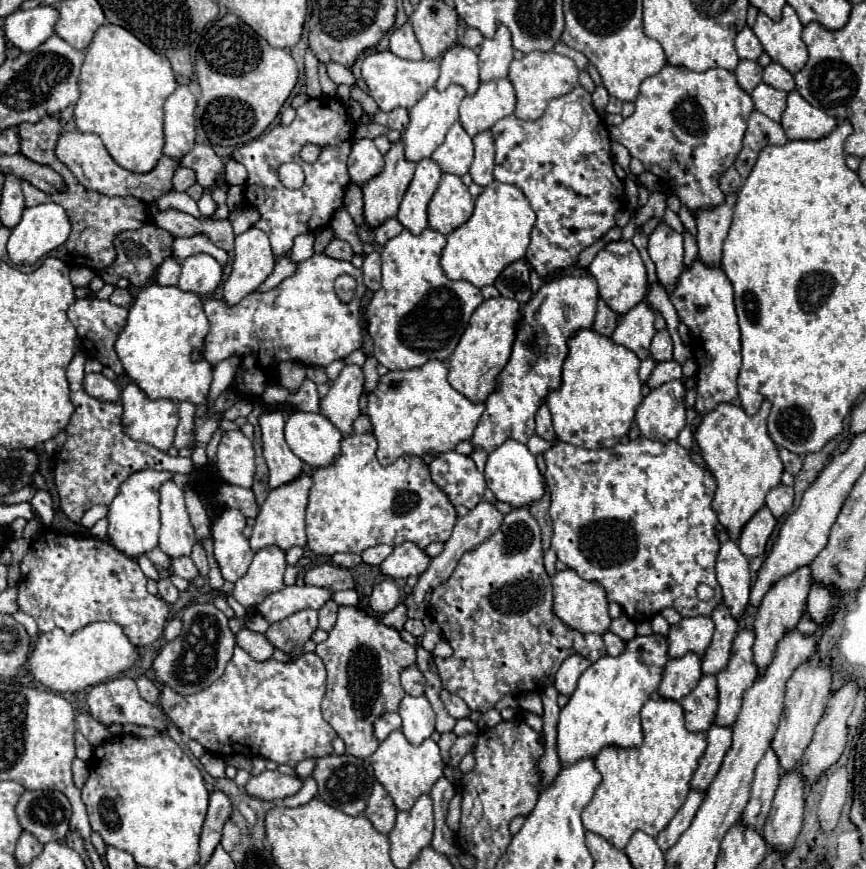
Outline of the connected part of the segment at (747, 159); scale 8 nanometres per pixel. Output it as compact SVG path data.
M754 110L748 118L748 130L744 134L742 150L734 160L734 168L738 170L742 180L748 178L748 174L752 172L752 168L756 164L760 150L766 144L784 144L784 142L786 142L786 134L784 134L782 126L778 122L770 120L768 116L764 116L762 112Z

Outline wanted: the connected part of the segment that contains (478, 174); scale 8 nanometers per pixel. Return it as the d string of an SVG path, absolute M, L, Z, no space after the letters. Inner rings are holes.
M484 130L474 136L474 162L470 166L470 176L476 184L488 186L494 180L494 136Z

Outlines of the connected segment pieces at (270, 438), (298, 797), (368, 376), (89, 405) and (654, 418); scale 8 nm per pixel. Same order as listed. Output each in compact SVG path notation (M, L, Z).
M264 410L258 422L264 440L264 458L270 468L270 488L296 480L304 464L284 440L284 414L280 410Z
M310 776L310 778L306 778L304 782L302 782L302 788L294 794L294 796L288 796L288 798L284 798L282 800L282 804L284 806L302 806L302 804L306 804L308 800L312 800L316 796L316 790L314 790L314 778Z
M373 355L367 356L366 361L362 367L365 378L363 393L370 393L376 388L379 380L377 365L378 361Z
M78 352L72 362L66 368L70 392L72 392L72 404L76 406L68 426L66 426L66 442L60 454L56 456L56 468L54 468L54 484L60 496L60 510L68 516L72 522L80 522L84 512L92 508L94 504L108 506L116 492L120 490L120 484L138 470L170 470L188 474L192 472L192 460L190 458L172 458L166 452L160 452L152 444L132 440L122 426L122 404L108 404L100 402L92 396L88 396L82 388L84 380L84 362L86 356Z
M690 358L682 366L682 370L684 370L682 378L652 388L652 392L636 408L636 426L640 428L640 434L644 434L646 438L660 440L660 442L676 440L676 436L684 428L686 424L684 382L696 374L698 366Z

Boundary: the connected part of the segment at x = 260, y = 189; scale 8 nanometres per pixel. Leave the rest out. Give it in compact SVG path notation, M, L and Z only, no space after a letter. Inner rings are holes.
M320 96L302 104L296 110L296 118L290 126L278 124L266 134L258 136L256 140L234 150L232 158L238 160L240 164L246 164L246 170L248 170L246 200L262 214L256 226L268 234L272 252L276 256L286 256L292 248L292 240L298 234L316 232L328 226L334 212L342 208L342 198L344 198L346 186L350 184L346 160L352 146L352 132L354 132L354 122L348 116L344 104L338 98ZM308 142L328 146L324 148L324 152L314 164L306 164L300 158L300 148ZM284 162L296 162L302 166L306 174L306 182L302 188L290 190L282 186L282 182L278 180L278 168Z

